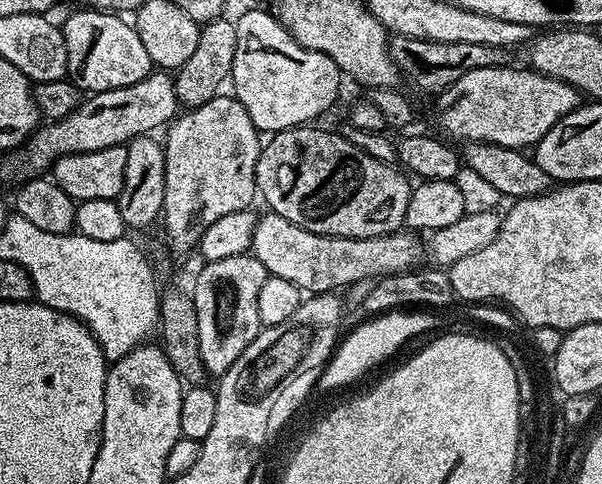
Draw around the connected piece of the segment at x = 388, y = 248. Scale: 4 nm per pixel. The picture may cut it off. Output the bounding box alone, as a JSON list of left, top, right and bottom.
[251,210,422,293]

